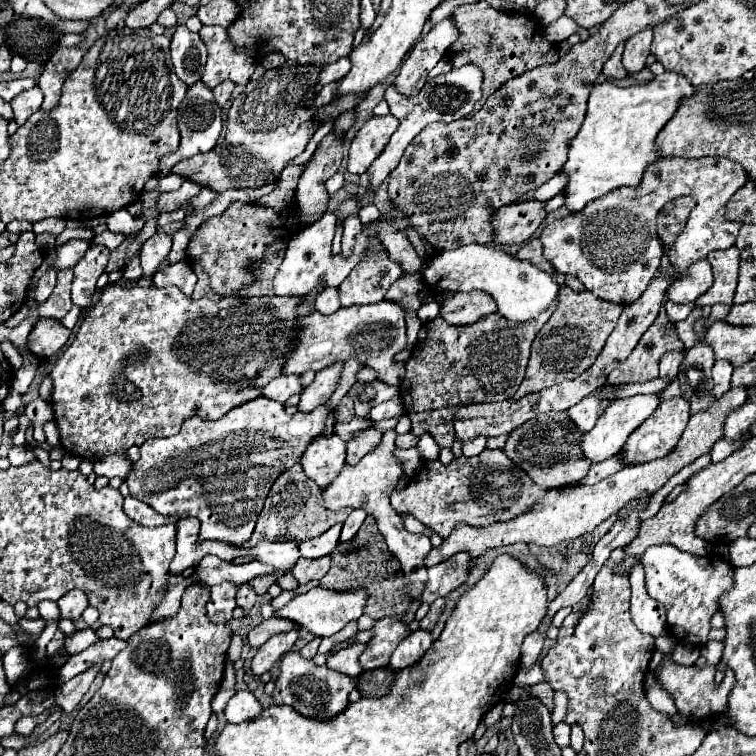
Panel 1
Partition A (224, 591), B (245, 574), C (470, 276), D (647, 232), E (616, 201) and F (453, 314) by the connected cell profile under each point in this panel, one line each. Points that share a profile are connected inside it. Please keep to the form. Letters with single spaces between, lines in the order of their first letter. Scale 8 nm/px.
A
B
C
D E
F

